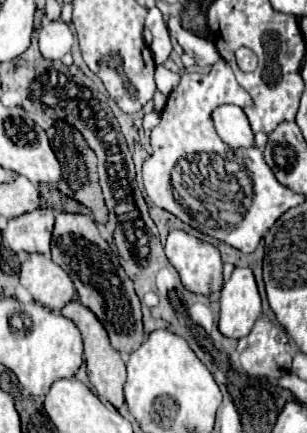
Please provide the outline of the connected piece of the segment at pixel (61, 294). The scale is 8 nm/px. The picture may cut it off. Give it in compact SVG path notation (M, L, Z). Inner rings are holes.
M29 254L21 264L21 284L31 292L35 302L49 310L61 310L73 294L71 278L47 254Z

